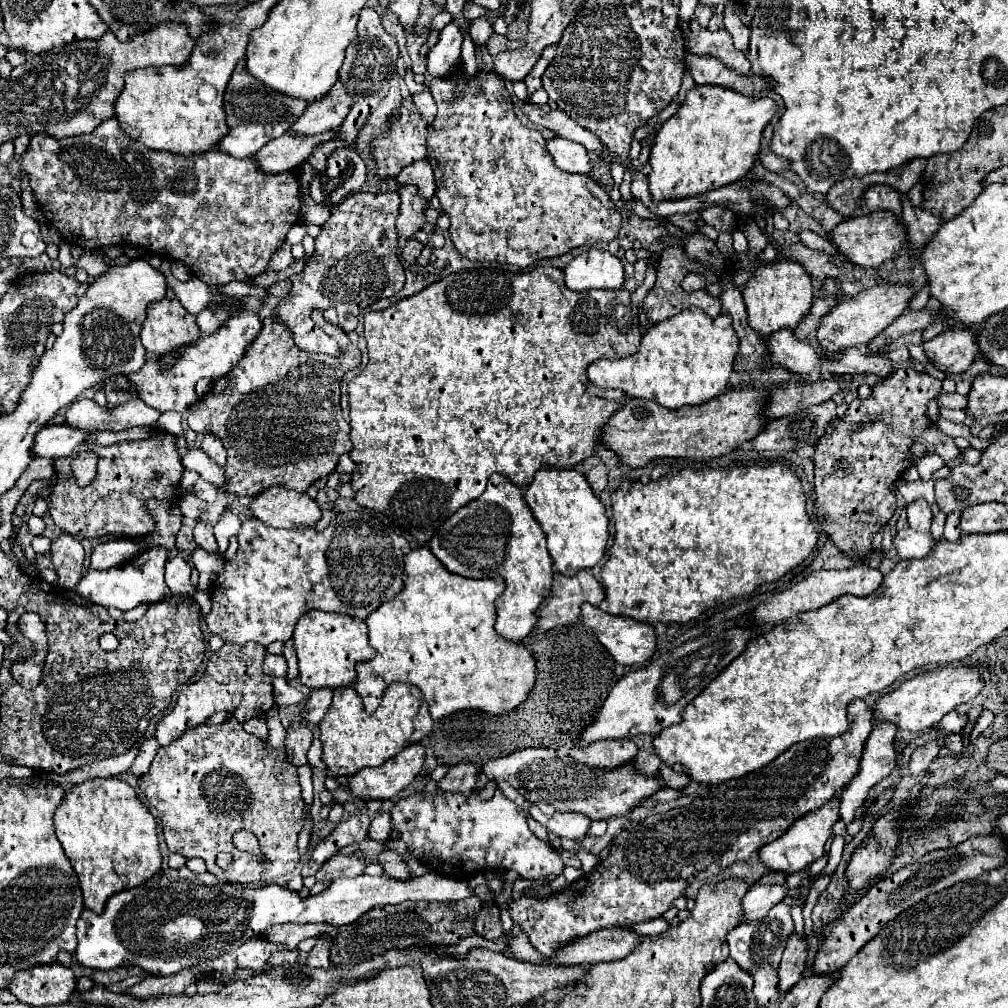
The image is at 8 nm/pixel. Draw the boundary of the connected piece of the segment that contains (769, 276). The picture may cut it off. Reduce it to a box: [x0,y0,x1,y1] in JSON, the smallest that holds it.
[742,262,814,338]

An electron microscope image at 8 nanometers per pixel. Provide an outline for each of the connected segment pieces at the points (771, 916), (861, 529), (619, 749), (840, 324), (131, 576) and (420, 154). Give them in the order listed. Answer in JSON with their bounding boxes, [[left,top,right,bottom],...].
[[728,904,794,1006],[814,366,962,564],[570,740,638,770],[816,284,912,354],[76,548,170,610],[370,98,428,180]]

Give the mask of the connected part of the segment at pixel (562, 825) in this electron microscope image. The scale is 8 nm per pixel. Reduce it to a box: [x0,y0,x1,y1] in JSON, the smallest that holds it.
[529,804,590,838]

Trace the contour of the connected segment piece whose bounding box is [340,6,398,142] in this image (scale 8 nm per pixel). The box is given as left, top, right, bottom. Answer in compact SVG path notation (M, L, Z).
M362 8L360 20L358 20L358 38L352 42L352 46L346 48L346 58L340 68L340 80L352 92L354 96L354 106L350 114L346 116L344 124L340 126L340 140L352 142L358 134L358 130L364 126L368 116L376 110L380 100L388 94L390 88L390 78L396 70L396 60L398 60L398 44L392 34L388 34L382 26L380 14L374 8Z

